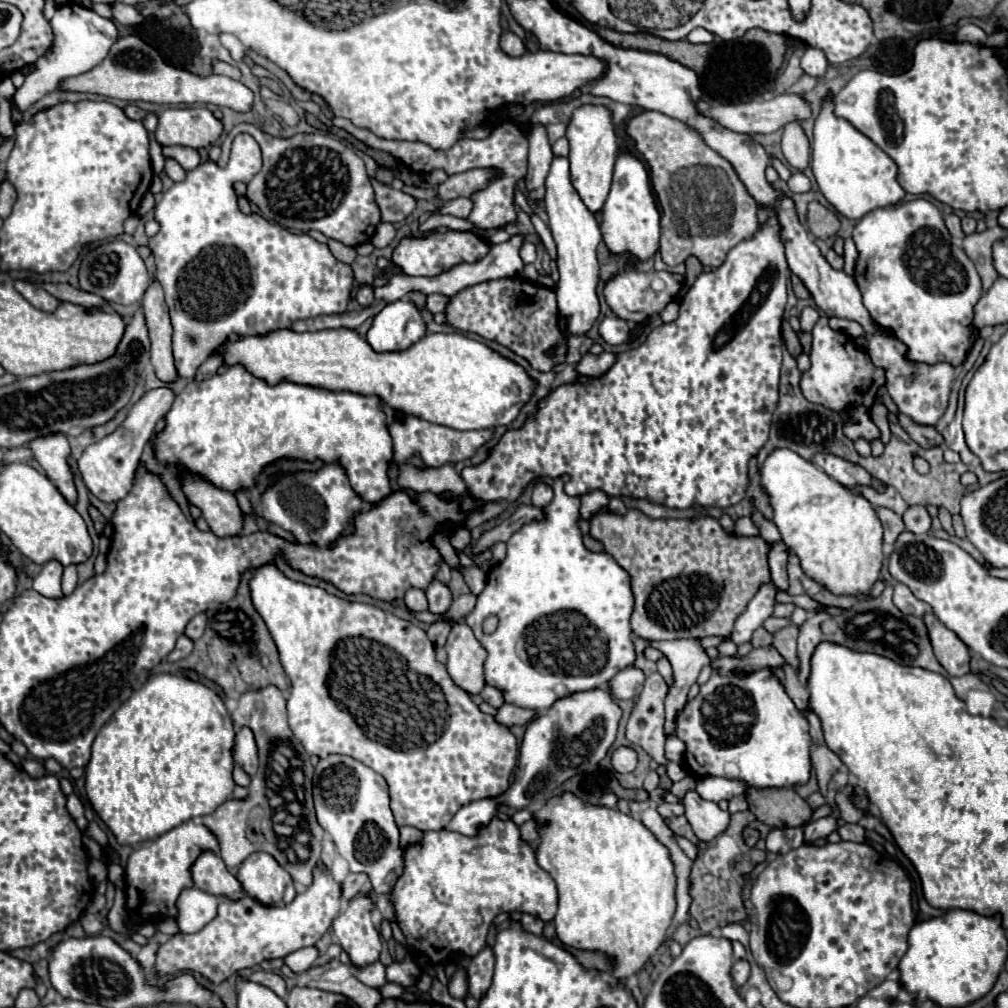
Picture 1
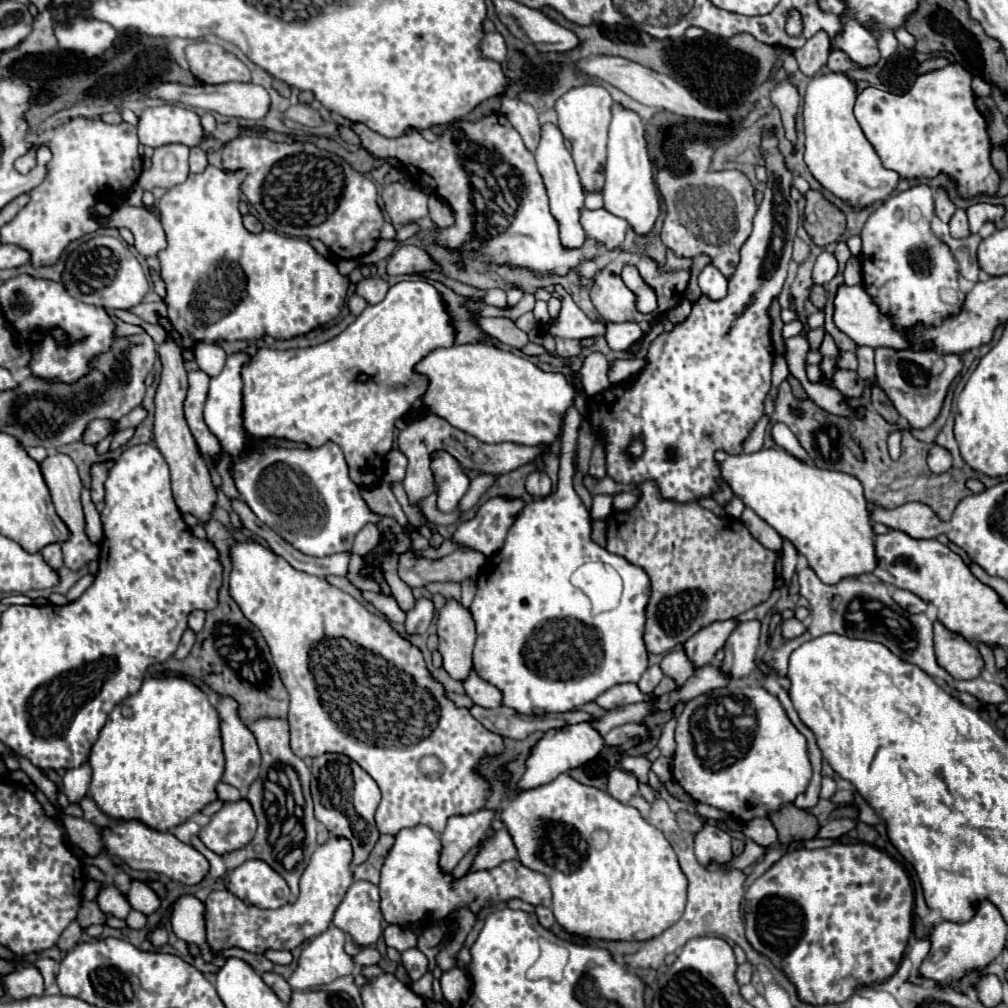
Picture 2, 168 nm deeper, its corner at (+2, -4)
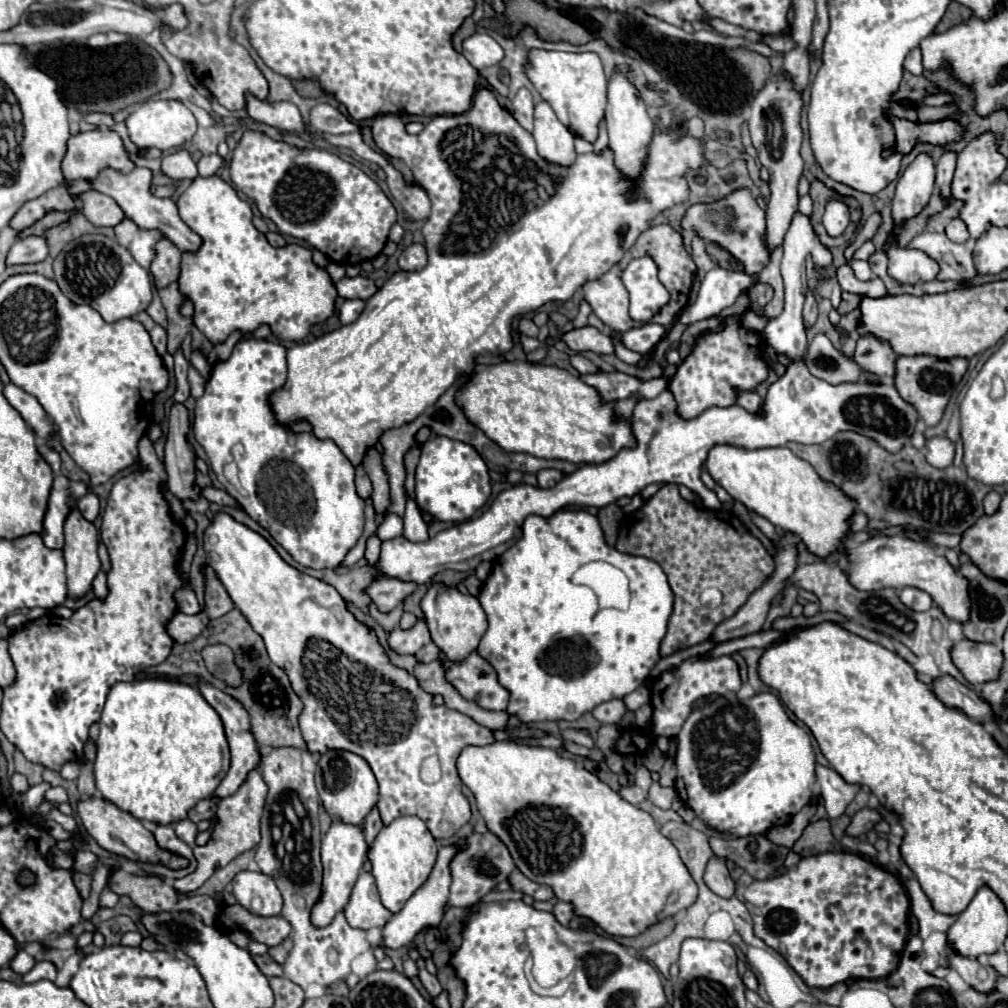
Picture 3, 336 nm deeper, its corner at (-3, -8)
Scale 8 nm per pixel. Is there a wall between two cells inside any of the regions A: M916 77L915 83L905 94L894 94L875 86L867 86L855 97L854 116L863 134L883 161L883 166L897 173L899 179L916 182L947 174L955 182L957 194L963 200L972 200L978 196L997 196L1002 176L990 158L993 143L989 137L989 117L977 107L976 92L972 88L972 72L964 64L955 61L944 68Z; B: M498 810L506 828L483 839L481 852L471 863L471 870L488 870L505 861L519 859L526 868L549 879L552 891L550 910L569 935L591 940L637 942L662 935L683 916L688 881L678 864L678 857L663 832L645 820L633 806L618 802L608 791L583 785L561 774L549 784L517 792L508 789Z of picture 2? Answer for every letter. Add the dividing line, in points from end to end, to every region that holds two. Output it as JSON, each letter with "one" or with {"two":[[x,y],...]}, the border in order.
{"A":"one","B":{"two":[[506,828],[516,847],[517,858]]}}

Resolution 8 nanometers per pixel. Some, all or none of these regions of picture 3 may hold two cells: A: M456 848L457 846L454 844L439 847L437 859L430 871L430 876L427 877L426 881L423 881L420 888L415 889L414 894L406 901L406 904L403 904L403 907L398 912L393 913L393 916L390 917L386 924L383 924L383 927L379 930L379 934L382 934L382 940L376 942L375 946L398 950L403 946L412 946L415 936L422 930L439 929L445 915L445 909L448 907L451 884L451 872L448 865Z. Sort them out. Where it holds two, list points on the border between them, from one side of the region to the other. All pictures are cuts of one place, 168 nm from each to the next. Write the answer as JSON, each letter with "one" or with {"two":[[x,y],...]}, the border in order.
{"A":"one"}

